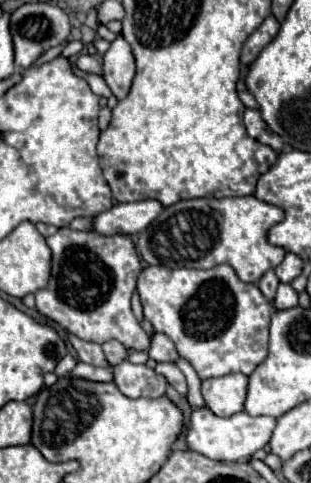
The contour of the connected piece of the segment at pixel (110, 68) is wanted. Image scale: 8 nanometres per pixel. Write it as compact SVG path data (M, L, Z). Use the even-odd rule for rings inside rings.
M119 34L103 56L103 78L117 100L125 98L135 76L135 58L127 40Z

